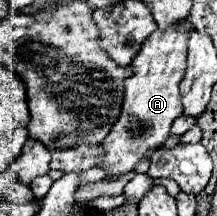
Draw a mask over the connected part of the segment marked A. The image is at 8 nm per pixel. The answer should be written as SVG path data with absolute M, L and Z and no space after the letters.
M159 28L147 38L147 44L139 50L139 56L131 62L133 76L125 80L123 112L105 140L105 156L99 164L109 170L109 178L131 172L139 160L157 150L167 138L175 118L183 114L179 84L185 76L187 56L187 28L171 28L171 32L159 32Z

